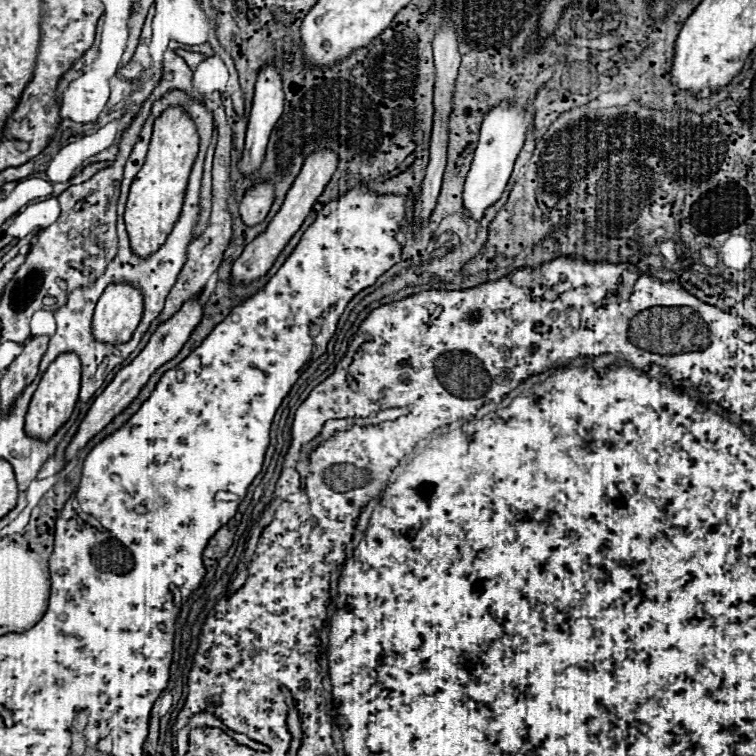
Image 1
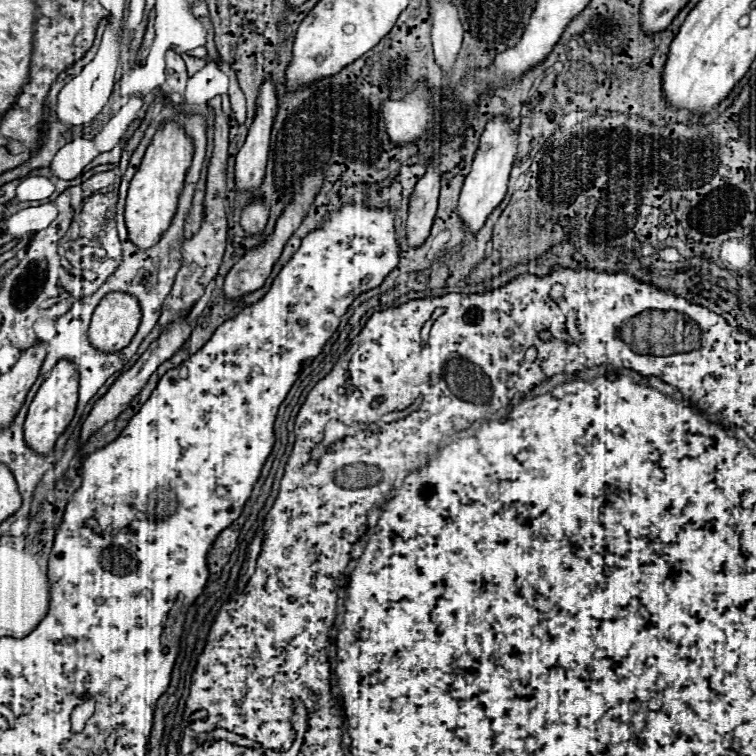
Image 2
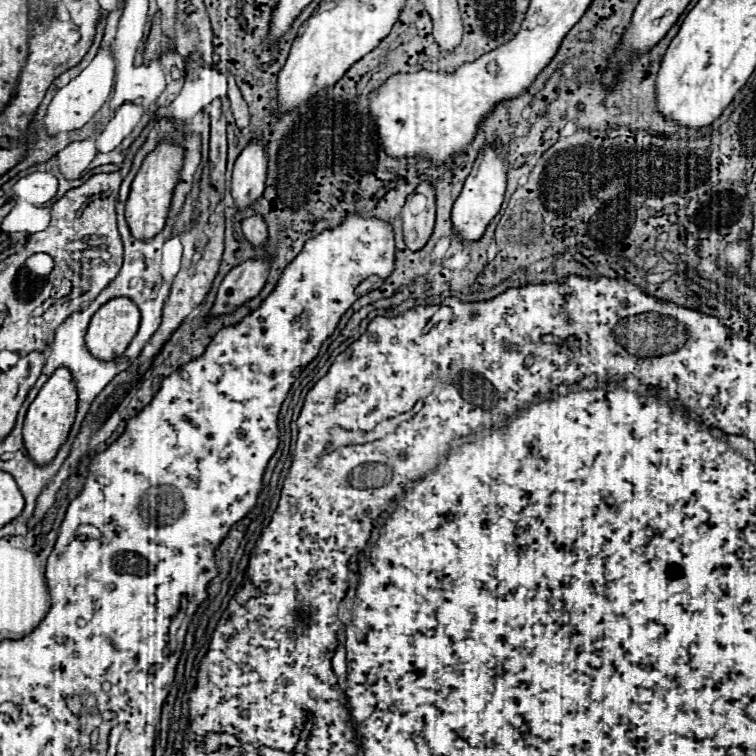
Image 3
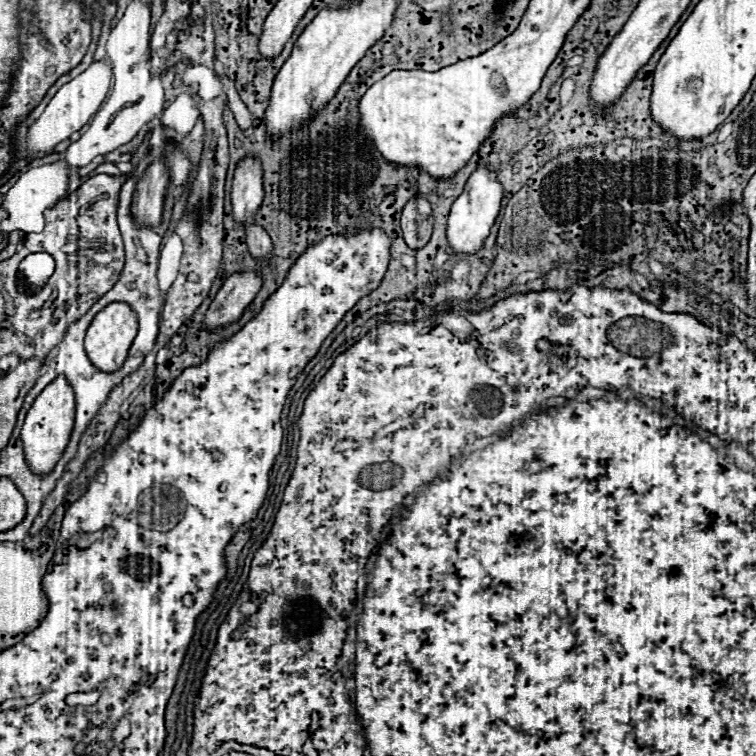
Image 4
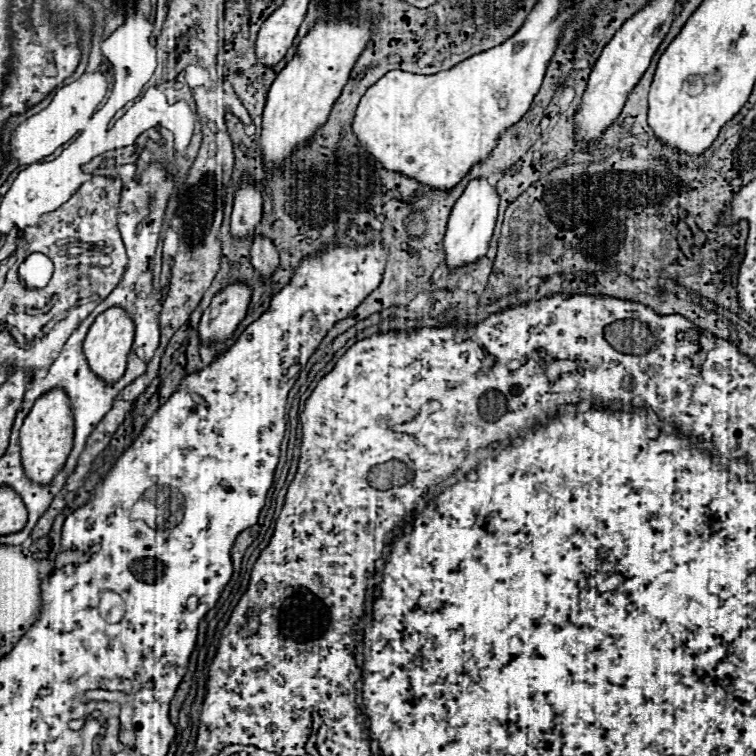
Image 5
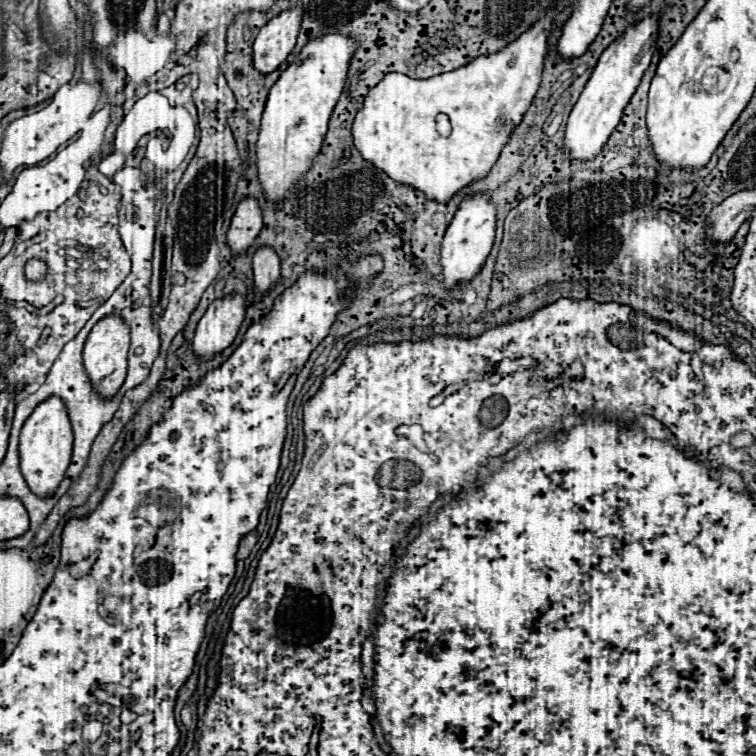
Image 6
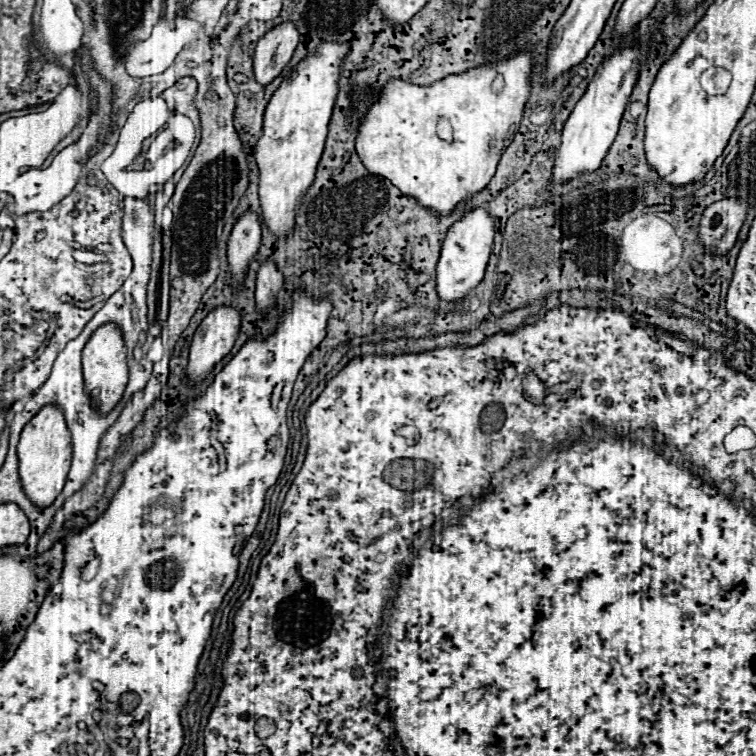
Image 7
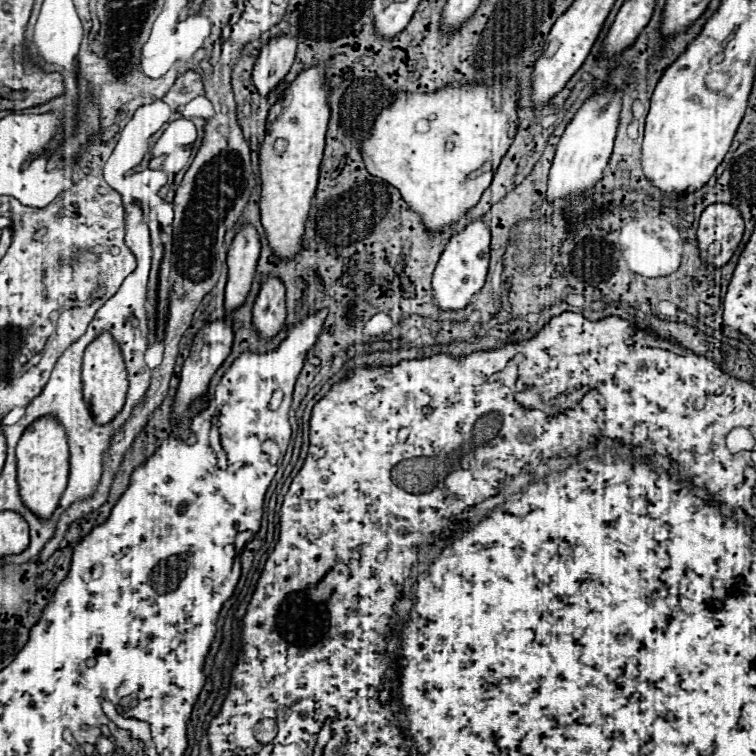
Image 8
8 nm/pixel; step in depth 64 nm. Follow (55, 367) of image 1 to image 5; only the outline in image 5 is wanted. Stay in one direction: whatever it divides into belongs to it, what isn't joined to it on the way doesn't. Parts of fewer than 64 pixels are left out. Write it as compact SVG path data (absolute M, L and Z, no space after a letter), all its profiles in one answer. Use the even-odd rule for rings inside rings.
M54 388L36 400L36 404L32 406L30 414L26 416L20 428L22 466L26 476L34 484L42 484L42 486L52 484L52 480L66 464L66 458L72 450L72 438L74 438L74 420L72 420L70 398L60 388Z

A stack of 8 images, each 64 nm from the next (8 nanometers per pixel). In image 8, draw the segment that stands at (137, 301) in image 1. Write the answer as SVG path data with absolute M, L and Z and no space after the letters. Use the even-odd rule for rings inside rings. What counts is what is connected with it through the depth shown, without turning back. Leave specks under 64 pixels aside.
M106 332L98 336L84 352L82 386L84 386L84 402L92 410L96 424L102 424L102 426L108 424L122 410L126 392L128 392L128 374L126 374L126 366L120 356L118 344Z

